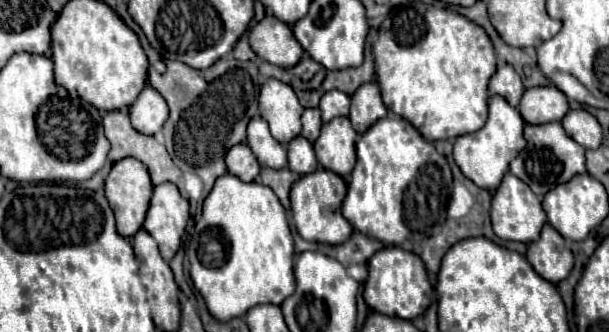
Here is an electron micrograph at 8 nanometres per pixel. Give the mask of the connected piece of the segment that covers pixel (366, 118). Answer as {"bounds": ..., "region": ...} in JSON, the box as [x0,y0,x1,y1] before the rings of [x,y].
{"bounds":[350,82,388,134],"region":[[[376,82],[362,84],[356,94],[352,96],[350,108],[350,122],[358,134],[364,134],[378,118],[386,118],[388,110],[380,98],[380,88]]]}

